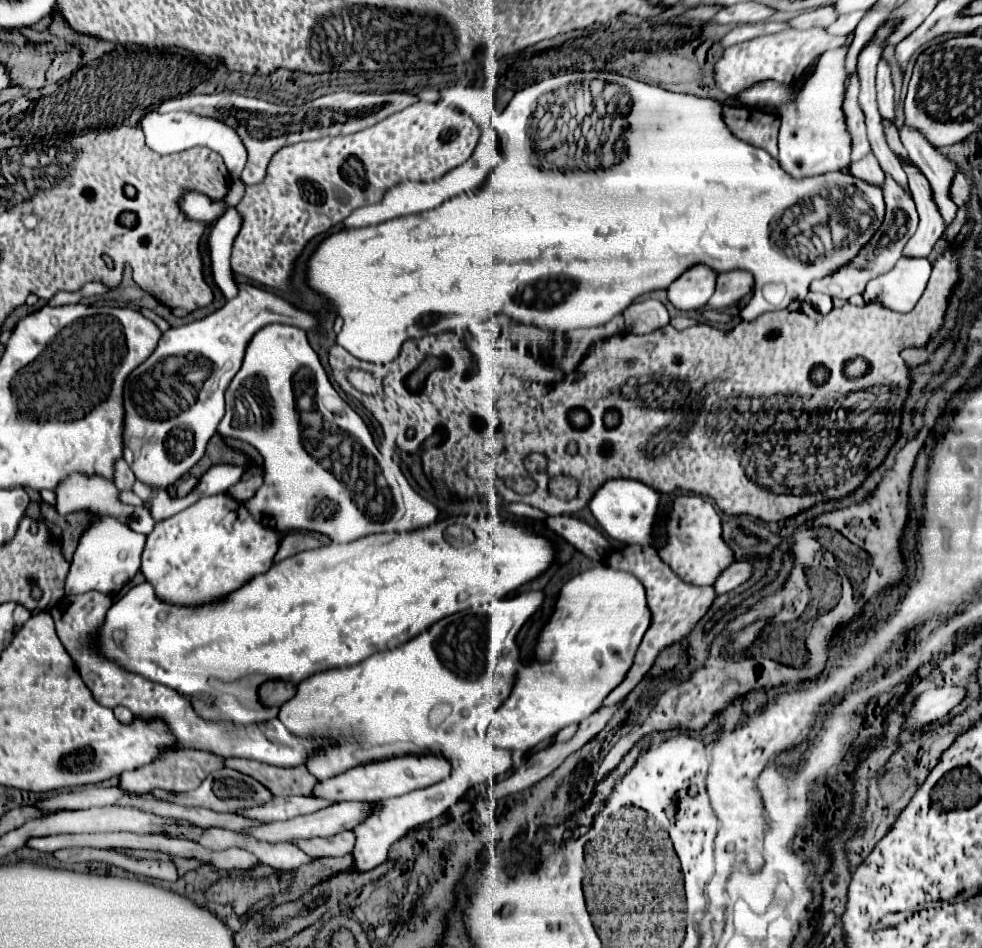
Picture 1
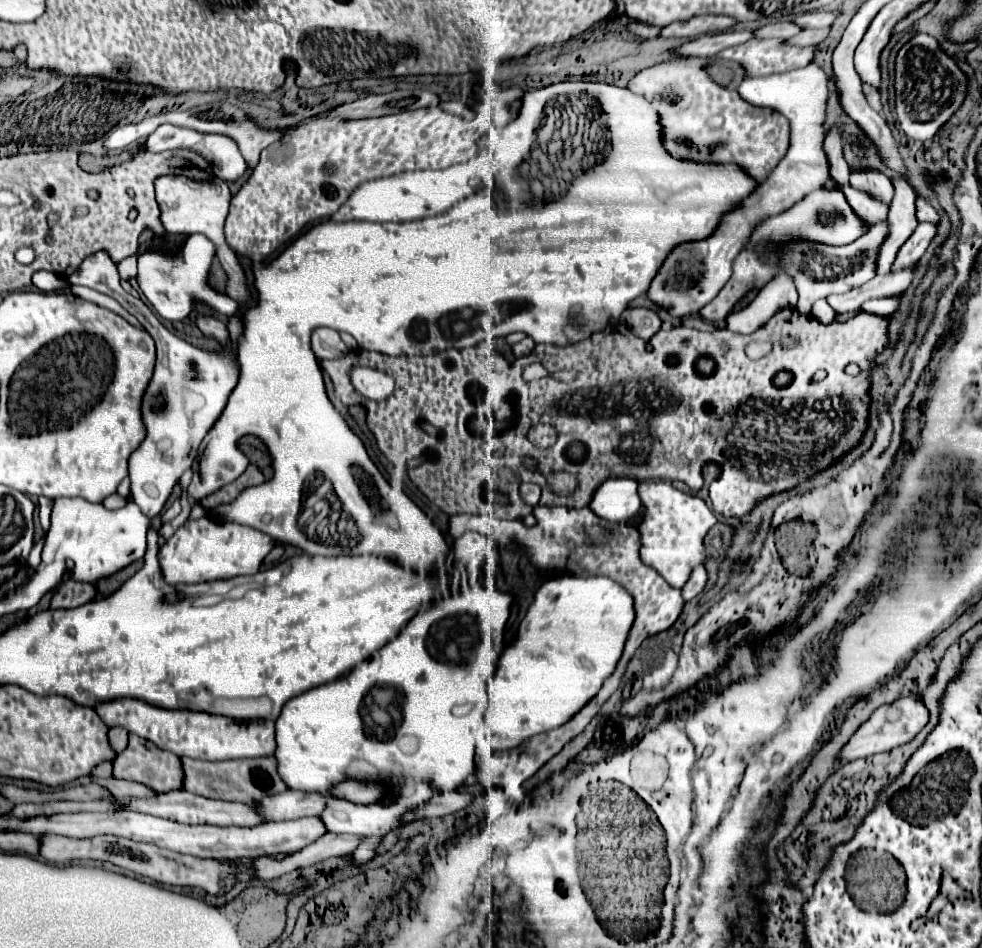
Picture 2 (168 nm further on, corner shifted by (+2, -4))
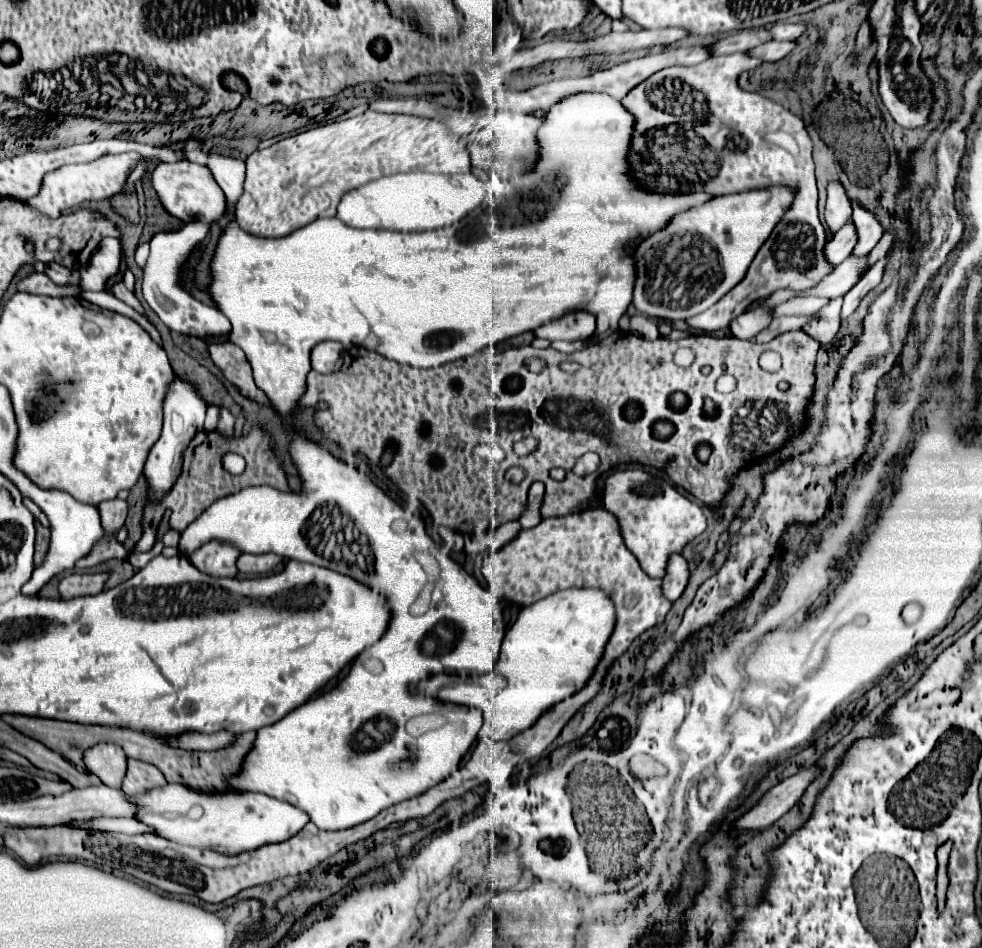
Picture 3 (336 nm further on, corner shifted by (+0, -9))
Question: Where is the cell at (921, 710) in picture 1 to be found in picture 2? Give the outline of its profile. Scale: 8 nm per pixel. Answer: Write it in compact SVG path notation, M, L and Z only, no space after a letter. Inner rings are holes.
M916 696L898 698L892 704L884 704L852 734L852 738L842 746L838 752L838 762L852 762L856 758L868 756L870 752L886 752L890 748L896 748L900 744L906 744L910 738L914 738L928 722L928 712L924 704Z

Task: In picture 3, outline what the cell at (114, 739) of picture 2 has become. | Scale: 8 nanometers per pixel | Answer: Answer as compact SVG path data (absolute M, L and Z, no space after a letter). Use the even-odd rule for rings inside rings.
M98 743L84 753L84 761L90 773L98 775L104 785L120 789L126 771L126 755L120 745Z

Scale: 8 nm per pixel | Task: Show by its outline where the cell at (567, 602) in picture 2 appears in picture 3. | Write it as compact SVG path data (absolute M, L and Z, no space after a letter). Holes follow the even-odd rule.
M572 587L564 591L556 591L528 607L520 609L516 623L510 627L502 641L500 657L494 669L482 677L468 677L468 675L438 675L424 683L424 691L428 695L468 707L480 707L484 713L484 737L494 741L510 741L514 735L522 733L524 729L536 725L536 721L552 709L556 703L572 697L574 693L582 691L590 677L594 675L600 659L604 657L604 649L610 641L610 635L616 625L616 607L612 599L602 589L586 589L586 587Z

